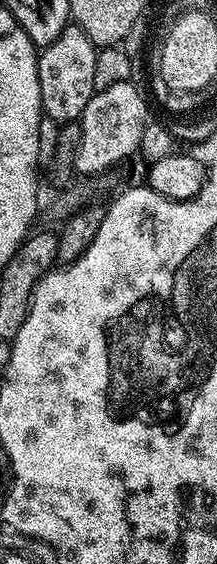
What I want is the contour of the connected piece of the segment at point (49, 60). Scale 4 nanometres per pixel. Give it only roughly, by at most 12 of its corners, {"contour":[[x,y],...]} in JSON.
{"contour":[[75,24],[37,58],[41,112],[80,122],[98,46]]}

